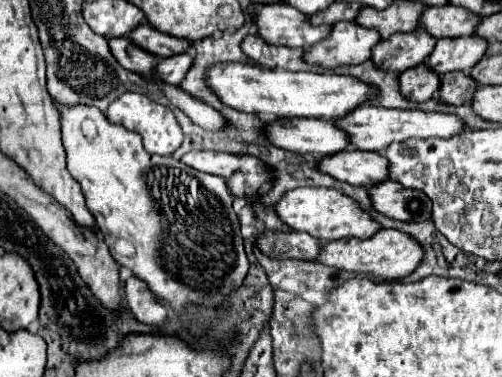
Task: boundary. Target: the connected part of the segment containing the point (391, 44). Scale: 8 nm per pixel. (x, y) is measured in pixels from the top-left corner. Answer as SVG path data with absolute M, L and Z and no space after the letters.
M426 30L398 32L386 40L380 40L372 50L372 60L382 70L392 70L396 74L426 60L426 54L434 50L434 38Z

